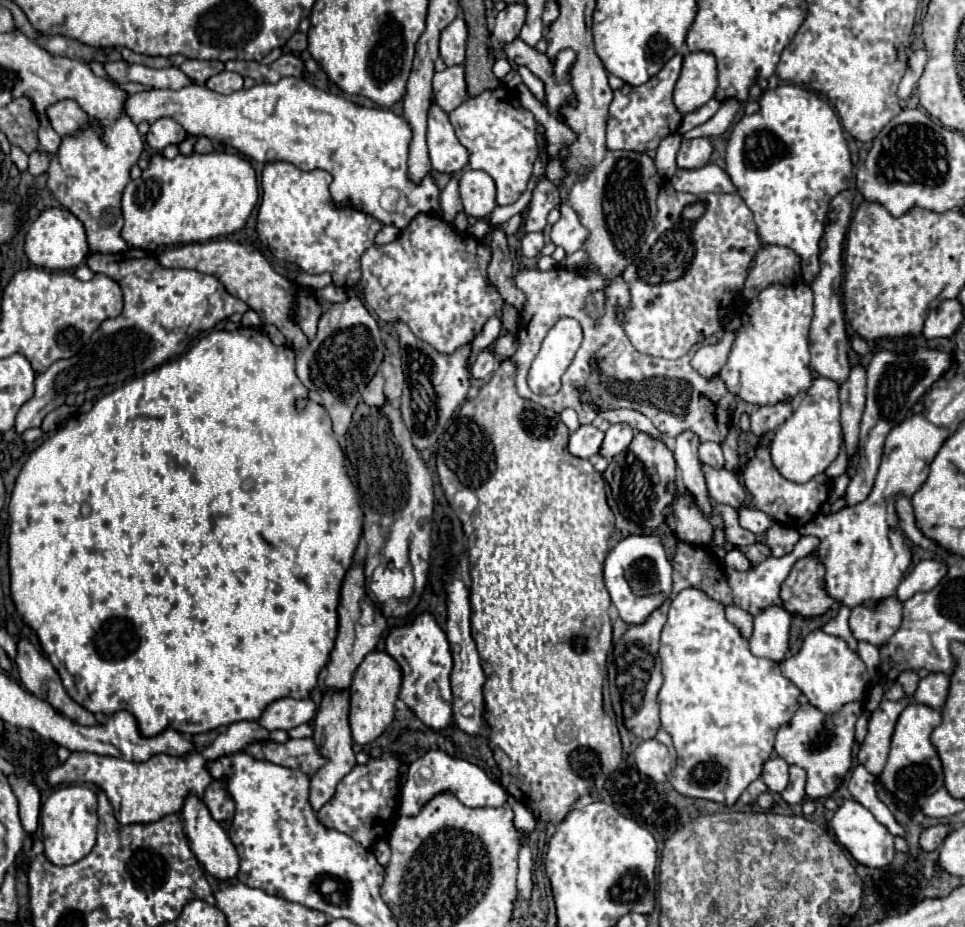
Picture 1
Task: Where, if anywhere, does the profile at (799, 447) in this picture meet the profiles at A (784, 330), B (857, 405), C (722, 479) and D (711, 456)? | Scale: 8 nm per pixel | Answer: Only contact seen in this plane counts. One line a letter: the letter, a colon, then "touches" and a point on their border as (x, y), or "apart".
A: touches (810, 386)
B: touches (840, 412)
C: apart
D: apart

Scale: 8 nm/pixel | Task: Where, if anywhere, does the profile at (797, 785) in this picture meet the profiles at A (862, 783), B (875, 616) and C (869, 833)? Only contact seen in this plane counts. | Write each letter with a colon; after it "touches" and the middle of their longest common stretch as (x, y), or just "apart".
A: apart
B: apart
C: apart

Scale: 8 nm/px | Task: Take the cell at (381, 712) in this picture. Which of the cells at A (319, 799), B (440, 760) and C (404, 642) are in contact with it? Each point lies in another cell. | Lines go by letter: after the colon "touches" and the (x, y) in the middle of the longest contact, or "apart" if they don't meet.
A: touches (348, 716)
B: apart
C: touches (400, 668)

